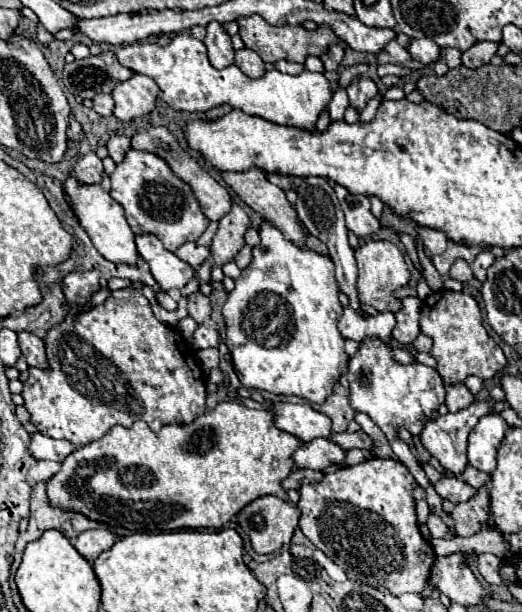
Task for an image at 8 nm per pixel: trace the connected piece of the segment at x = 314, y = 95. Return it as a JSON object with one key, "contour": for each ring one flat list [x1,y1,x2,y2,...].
{"contour":[[177,34,169,46,133,42,121,46,117,58,123,66,131,68,133,72,153,78,159,86,159,98,167,102,171,108,185,112,205,112,221,104,231,104,233,108,243,110,249,116,259,116,273,124,315,132,319,114,327,110,333,98,333,88,329,80,323,74,309,70,291,76,273,68,267,70,261,78,245,76,235,64,223,70,215,70,209,64,205,44,193,38,191,34]]}

